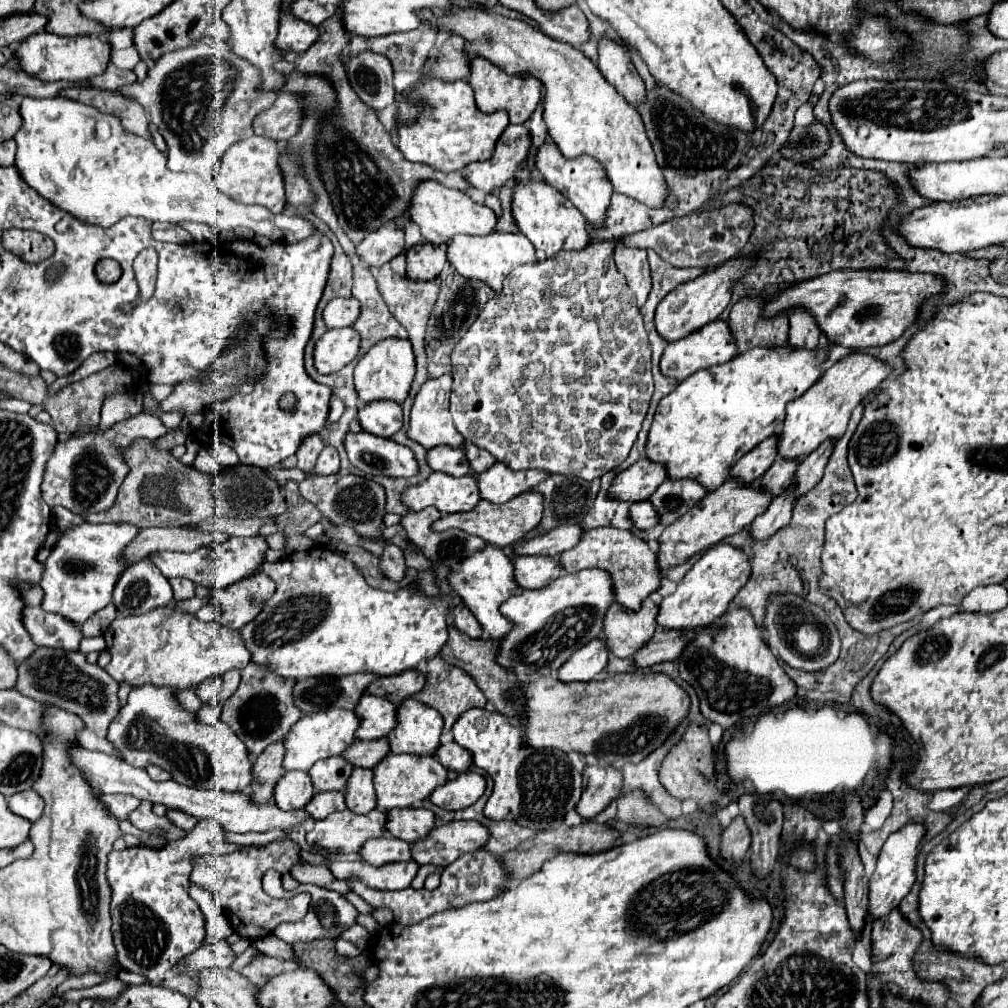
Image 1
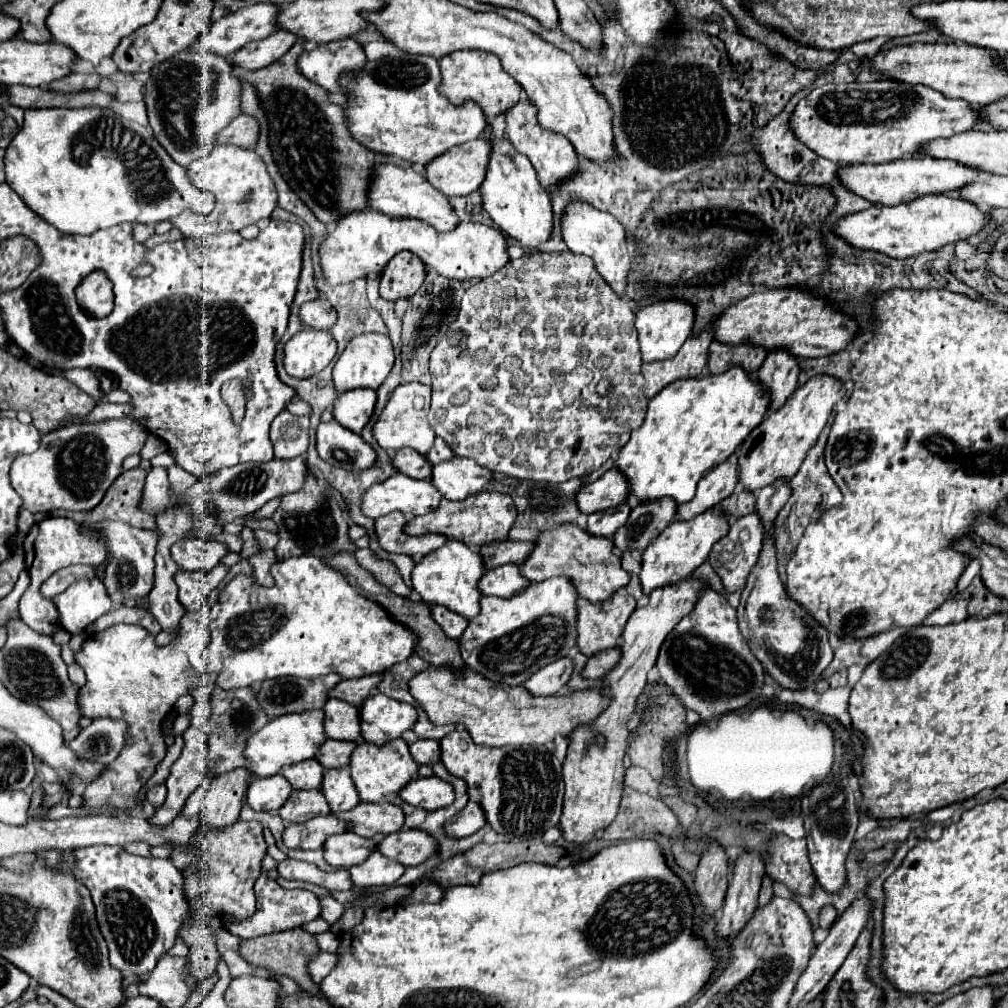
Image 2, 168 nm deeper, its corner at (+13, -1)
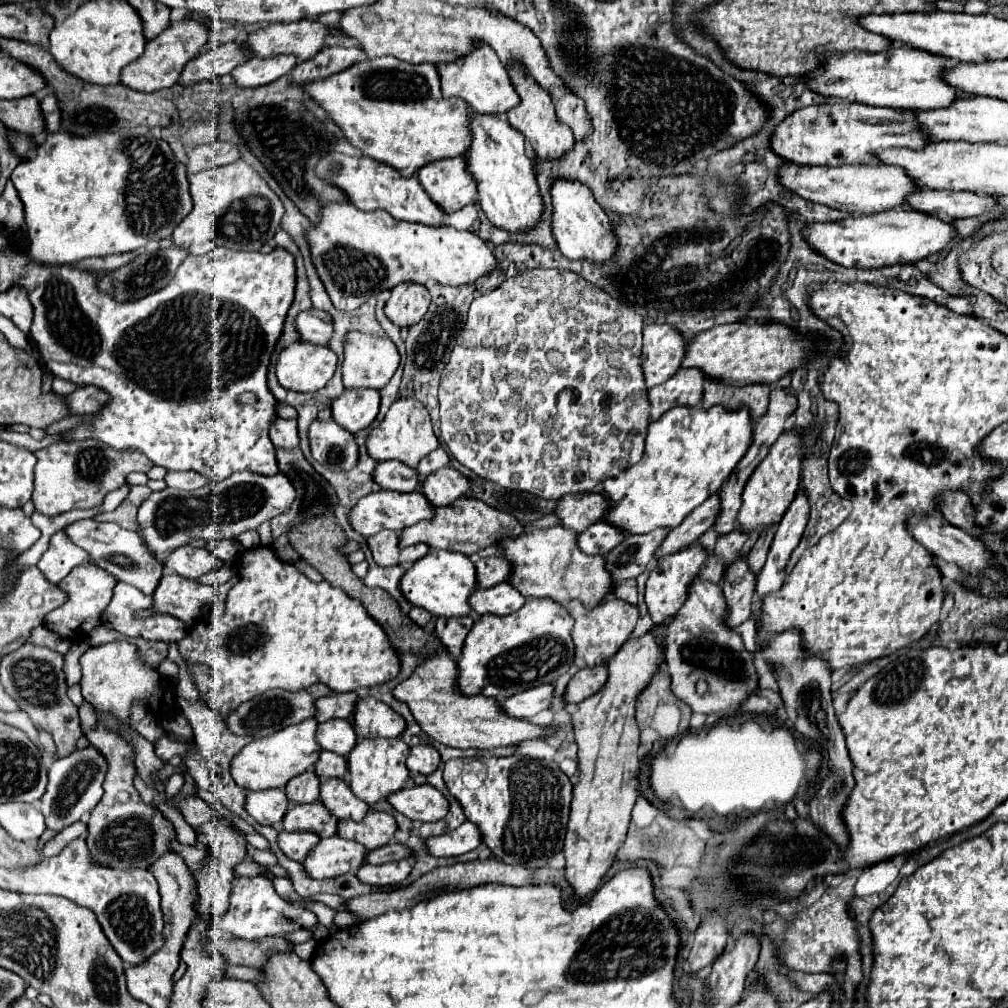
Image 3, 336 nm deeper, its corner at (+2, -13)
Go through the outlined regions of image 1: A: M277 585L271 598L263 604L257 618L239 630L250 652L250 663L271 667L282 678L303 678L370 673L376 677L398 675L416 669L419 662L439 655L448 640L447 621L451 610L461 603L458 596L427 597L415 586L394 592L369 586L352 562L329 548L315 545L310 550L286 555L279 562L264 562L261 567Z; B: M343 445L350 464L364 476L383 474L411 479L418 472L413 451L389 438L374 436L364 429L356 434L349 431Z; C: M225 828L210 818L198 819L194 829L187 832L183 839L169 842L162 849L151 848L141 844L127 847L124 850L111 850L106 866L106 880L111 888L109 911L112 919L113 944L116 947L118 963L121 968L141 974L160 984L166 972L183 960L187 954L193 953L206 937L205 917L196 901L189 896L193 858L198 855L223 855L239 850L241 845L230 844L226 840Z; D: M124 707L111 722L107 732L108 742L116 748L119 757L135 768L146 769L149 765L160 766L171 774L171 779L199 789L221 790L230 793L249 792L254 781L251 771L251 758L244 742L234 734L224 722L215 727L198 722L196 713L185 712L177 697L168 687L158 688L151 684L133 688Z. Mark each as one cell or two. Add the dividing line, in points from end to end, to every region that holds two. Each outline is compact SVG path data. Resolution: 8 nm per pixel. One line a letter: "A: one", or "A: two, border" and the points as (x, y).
A: one
B: one
C: one
D: one

